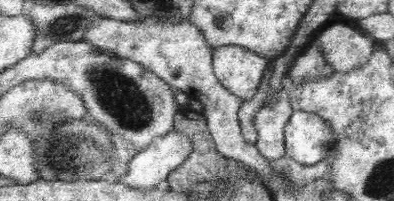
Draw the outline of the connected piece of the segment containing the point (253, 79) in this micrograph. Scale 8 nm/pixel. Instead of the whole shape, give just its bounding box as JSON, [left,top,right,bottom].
[211,45,269,99]

